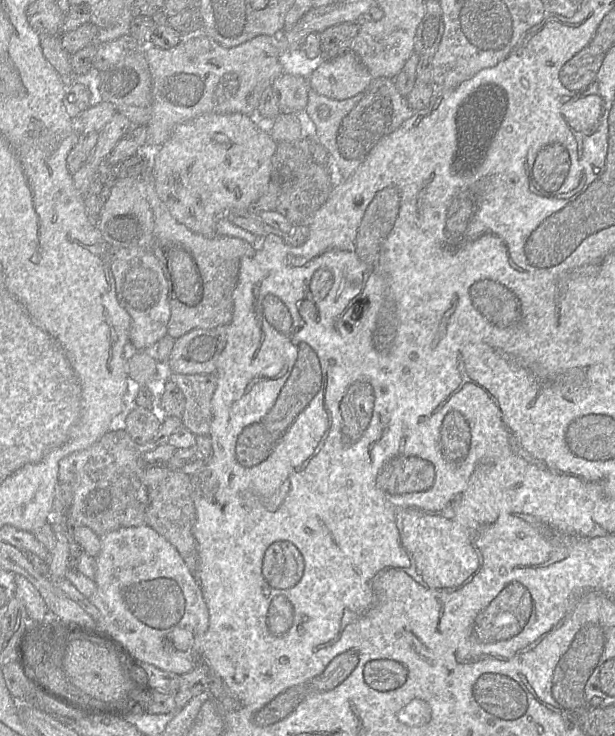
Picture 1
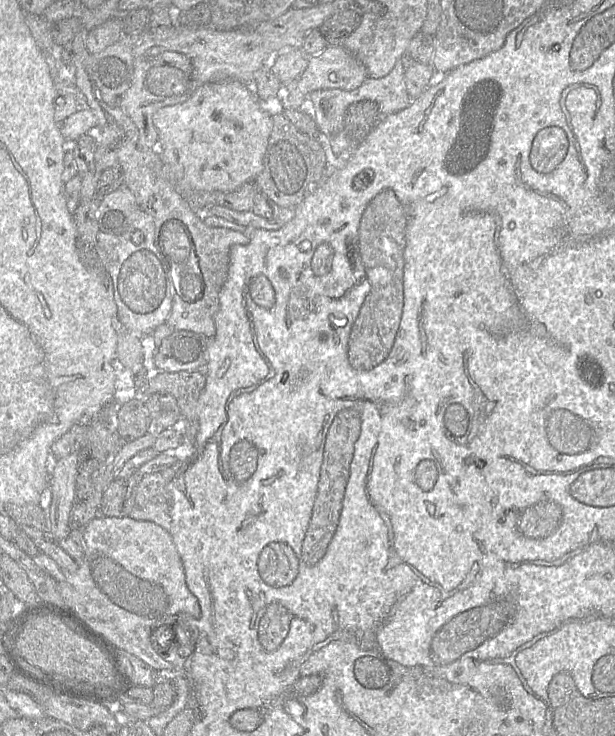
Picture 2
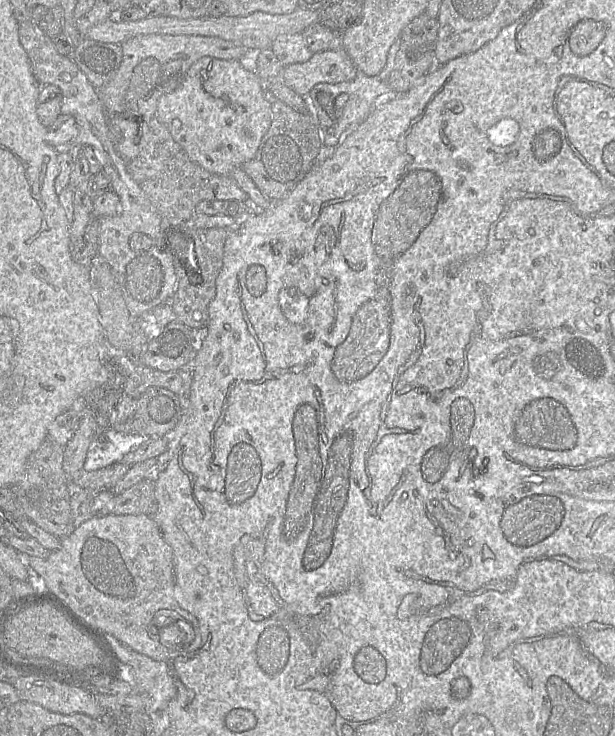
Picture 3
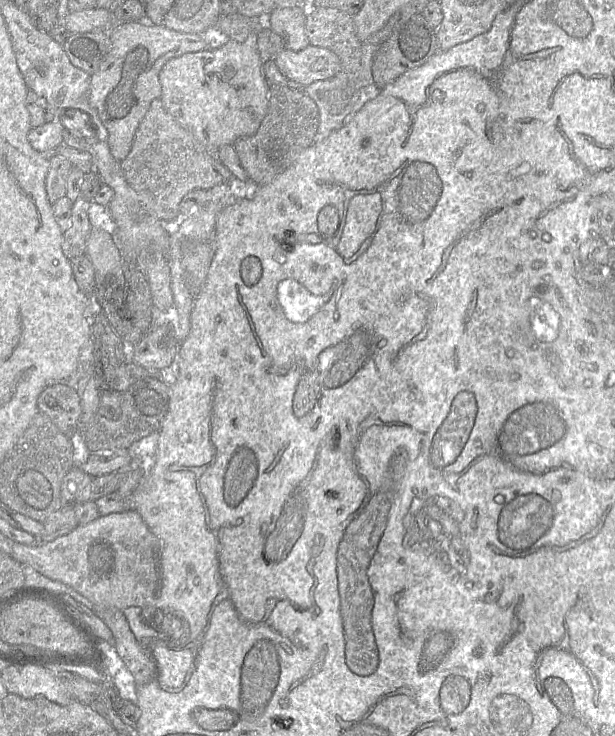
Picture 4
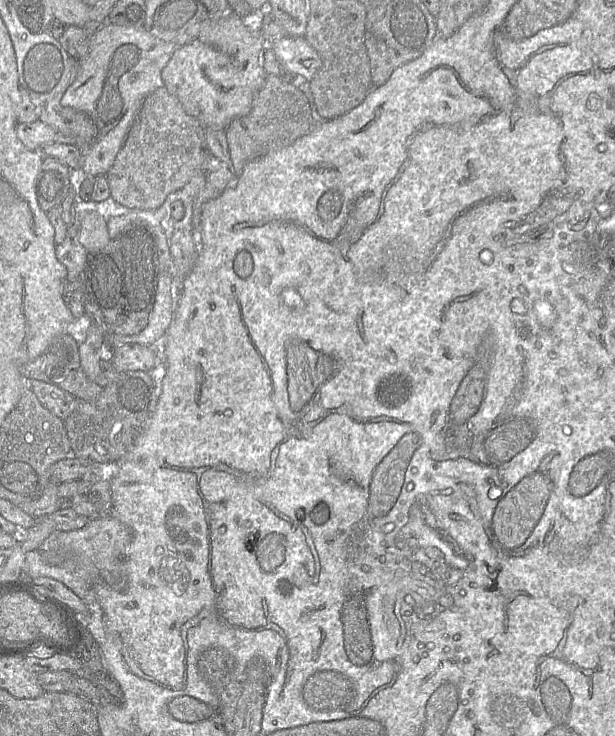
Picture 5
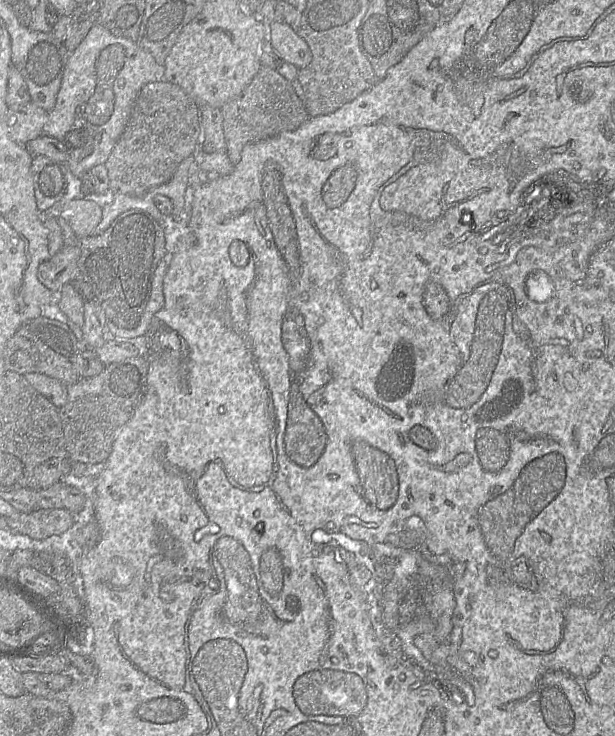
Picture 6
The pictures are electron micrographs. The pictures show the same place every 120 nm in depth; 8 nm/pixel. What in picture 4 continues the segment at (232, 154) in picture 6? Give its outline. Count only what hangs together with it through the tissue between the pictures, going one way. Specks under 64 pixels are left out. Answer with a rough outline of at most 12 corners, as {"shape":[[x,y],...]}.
{"shape":[[269,86],[255,134],[233,145],[264,186],[315,142],[318,107],[303,89]]}

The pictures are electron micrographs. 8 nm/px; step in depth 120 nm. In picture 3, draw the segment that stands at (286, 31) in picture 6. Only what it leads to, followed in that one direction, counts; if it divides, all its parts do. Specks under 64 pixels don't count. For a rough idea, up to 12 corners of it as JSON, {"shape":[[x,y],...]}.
{"shape":[[345,50],[315,53],[283,67],[282,82],[302,97],[319,83],[355,78]]}

